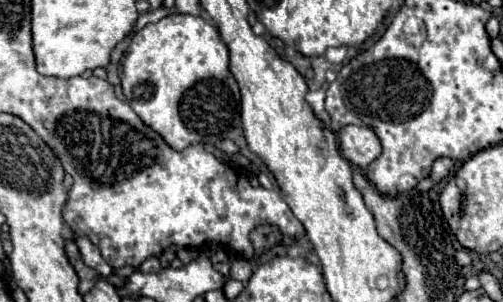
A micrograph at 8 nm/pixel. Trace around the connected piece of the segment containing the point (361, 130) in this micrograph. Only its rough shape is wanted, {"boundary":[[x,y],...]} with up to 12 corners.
{"boundary":[[344,125],[336,137],[342,157],[360,169],[380,155],[366,125]]}

